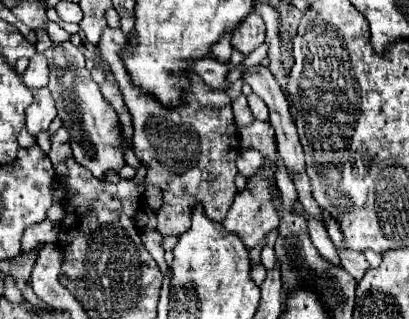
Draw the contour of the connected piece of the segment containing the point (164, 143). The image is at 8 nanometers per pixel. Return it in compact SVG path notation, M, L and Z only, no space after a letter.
M106 28L98 42L98 54L104 62L108 62L120 86L124 104L130 110L134 122L134 154L148 170L146 182L152 182L164 190L164 204L156 212L158 232L164 236L180 236L186 232L186 228L190 228L190 212L196 204L204 206L210 220L222 222L238 192L234 178L238 174L236 158L240 150L238 128L234 124L234 114L230 110L226 92L212 90L202 84L198 74L186 72L184 76L192 80L192 88L186 92L188 102L162 106L152 94L146 94L142 88L136 88L132 80L128 80L124 60L120 60L120 48L124 48L124 44L128 44L128 38L122 34L122 30Z

